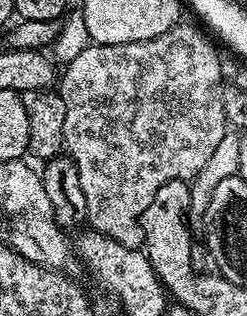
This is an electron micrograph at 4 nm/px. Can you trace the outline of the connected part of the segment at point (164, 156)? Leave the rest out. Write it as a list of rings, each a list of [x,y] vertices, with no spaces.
[[[186,21],[179,22],[178,26],[168,29],[168,33],[160,33],[160,37],[152,37],[148,41],[132,41],[120,45],[89,45],[66,67],[66,72],[60,75],[60,94],[64,101],[64,151],[79,170],[80,187],[84,191],[84,198],[87,202],[87,215],[85,222],[95,231],[102,235],[112,237],[112,241],[120,241],[125,247],[141,248],[144,243],[144,229],[141,225],[141,217],[144,209],[152,205],[152,197],[156,197],[156,189],[173,179],[193,180],[194,176],[204,169],[208,157],[220,145],[220,137],[228,133],[226,114],[222,108],[222,97],[220,88],[222,80],[222,59],[218,51],[197,31],[189,27]]]

